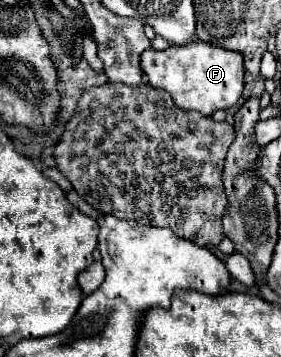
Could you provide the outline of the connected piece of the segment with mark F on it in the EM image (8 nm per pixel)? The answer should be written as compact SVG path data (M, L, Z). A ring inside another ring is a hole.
M204 41L168 47L164 51L146 49L142 53L142 71L146 73L150 85L168 91L180 109L200 111L202 115L212 115L216 109L230 109L244 89L242 53L226 51Z

